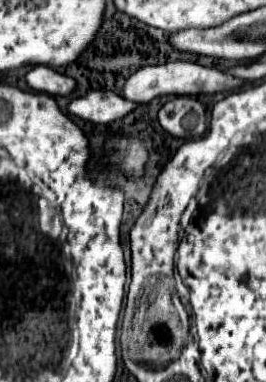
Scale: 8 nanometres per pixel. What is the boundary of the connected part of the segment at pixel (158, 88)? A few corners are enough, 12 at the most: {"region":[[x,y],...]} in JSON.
{"region":[[192,61],[148,65],[118,91],[134,103],[198,95],[244,81]]}

